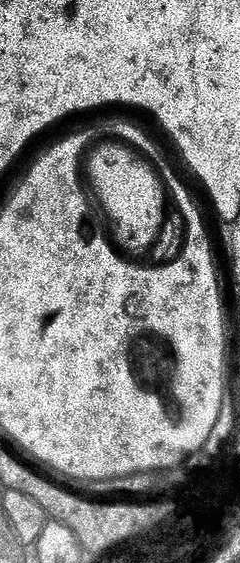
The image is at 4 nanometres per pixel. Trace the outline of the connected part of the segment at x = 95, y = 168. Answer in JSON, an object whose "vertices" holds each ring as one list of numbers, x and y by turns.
{"vertices":[[105,137,94,139,84,149,84,173,78,177,80,191,86,202,94,203,99,197,100,203,108,215,107,231,119,229,130,249,126,251,127,258,143,260,148,252,157,244,155,235,157,226,161,225,160,218,166,214,164,208,165,186,158,173,151,169,140,158,137,151,130,151,119,143]]}

